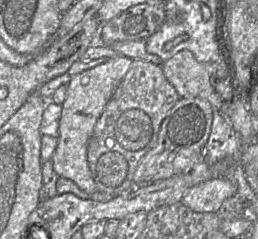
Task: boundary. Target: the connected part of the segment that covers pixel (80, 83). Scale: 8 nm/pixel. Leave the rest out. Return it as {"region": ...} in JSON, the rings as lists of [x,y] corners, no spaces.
{"region":[[[118,56],[108,60],[106,63],[79,73],[67,85],[66,99],[62,104],[59,122],[57,146],[51,159],[53,169],[59,177],[71,180],[89,195],[98,191],[98,188],[88,166],[88,143],[97,120],[111,99],[116,87],[128,72],[131,64],[132,60],[130,58]]]}

